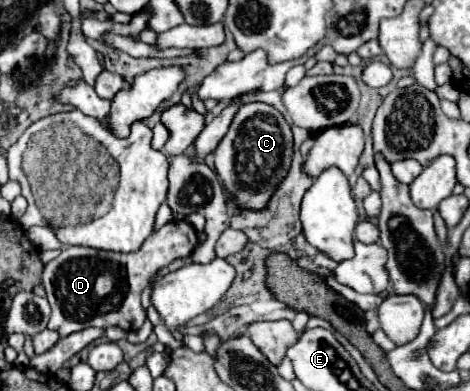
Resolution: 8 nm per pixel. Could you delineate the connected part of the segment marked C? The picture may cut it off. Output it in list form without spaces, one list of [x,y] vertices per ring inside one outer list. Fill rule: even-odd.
[[[267,103],[241,105],[227,135],[215,149],[215,171],[227,195],[227,203],[239,211],[265,209],[277,185],[285,179],[291,159],[293,135],[283,115]]]

